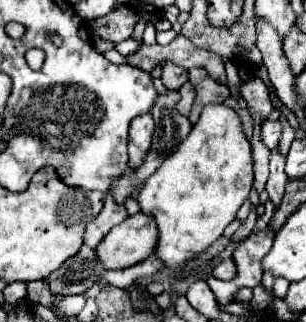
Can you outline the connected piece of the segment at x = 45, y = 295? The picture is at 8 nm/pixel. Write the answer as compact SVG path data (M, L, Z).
M44 280L28 282L26 286L28 286L28 300L30 300L30 304L40 302L40 304L44 304L44 306L50 306L50 304L56 300L56 298L50 294L48 284L46 284Z

